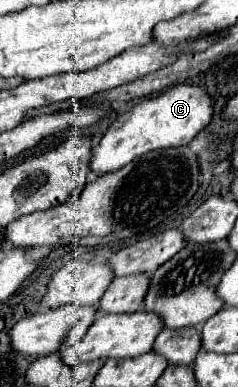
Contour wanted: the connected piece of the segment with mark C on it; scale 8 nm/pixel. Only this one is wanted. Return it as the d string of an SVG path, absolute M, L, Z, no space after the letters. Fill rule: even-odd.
M175 84L169 86L165 92L143 98L131 110L117 116L117 120L109 126L101 142L93 148L91 158L91 174L101 176L105 172L115 172L129 164L131 160L139 158L157 148L171 148L171 146L185 146L189 144L213 118L213 98L195 84Z

